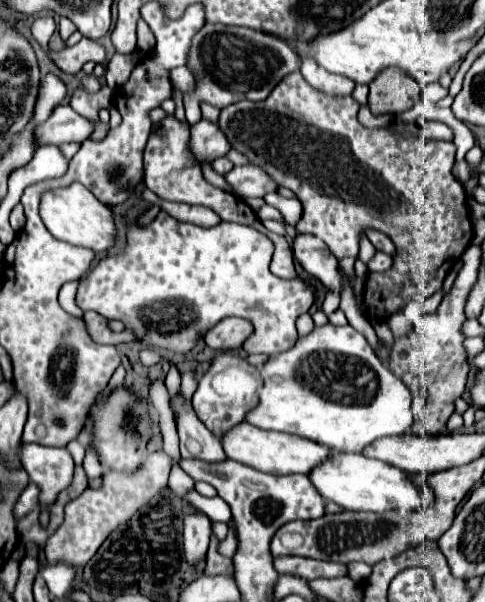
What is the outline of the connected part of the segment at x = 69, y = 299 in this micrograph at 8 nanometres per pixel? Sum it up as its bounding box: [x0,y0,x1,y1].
[58,281,83,317]

